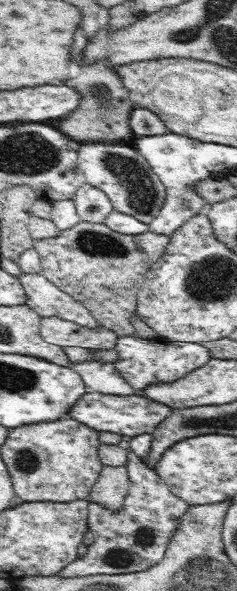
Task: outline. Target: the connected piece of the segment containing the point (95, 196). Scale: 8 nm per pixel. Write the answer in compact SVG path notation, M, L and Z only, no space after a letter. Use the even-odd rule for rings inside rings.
M85 183L73 198L82 221L101 224L114 211L109 197L98 188Z

